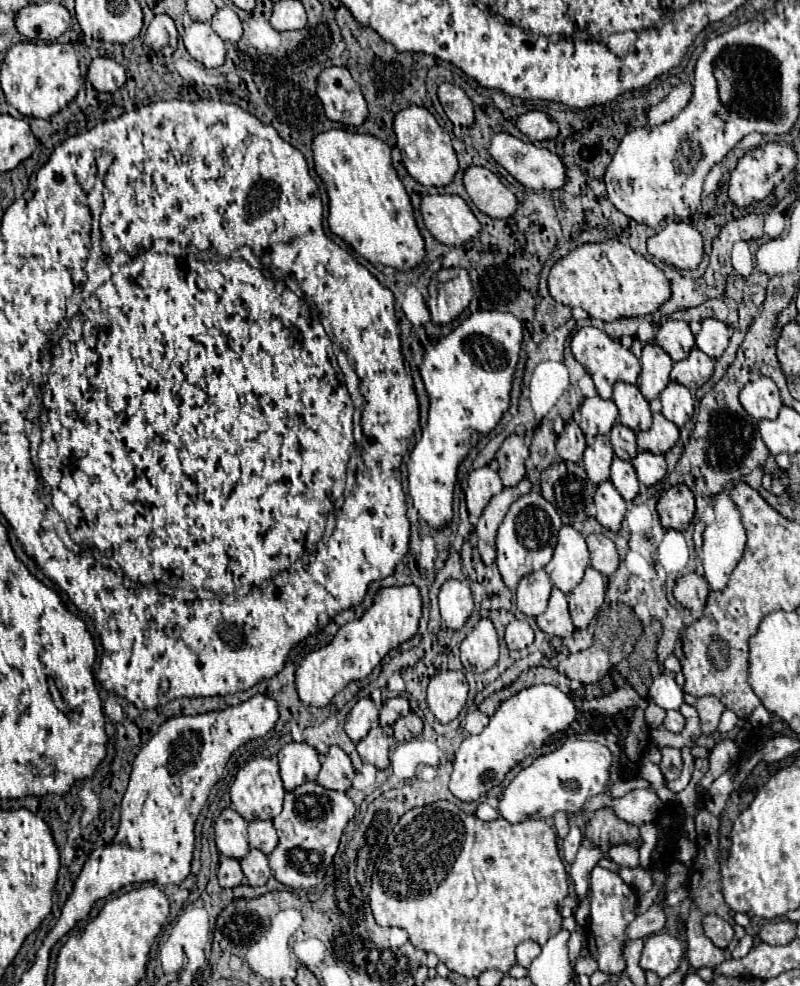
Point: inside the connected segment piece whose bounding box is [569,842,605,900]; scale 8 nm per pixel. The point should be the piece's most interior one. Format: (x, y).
(587, 857)

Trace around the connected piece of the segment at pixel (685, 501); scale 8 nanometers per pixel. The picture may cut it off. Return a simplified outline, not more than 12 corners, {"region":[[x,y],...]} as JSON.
{"region":[[671,486],[657,502],[663,528],[685,530],[695,512],[693,492]]}

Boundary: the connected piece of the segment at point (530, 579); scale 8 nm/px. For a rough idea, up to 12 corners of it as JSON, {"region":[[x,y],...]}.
{"region":[[545,570],[523,576],[517,608],[537,616],[547,608],[553,582]]}

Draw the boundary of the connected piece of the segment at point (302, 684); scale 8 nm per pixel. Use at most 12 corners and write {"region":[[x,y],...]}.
{"region":[[417,586],[379,588],[301,658],[299,700],[327,706],[419,628]]}

